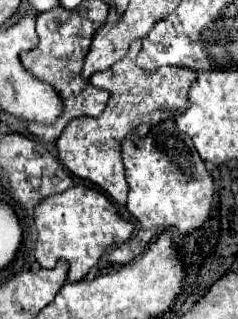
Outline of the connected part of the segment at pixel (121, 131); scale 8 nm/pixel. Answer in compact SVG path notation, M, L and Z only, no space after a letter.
M143 39L133 41L129 53L121 61L117 61L105 71L97 71L95 75L91 75L93 85L111 93L105 111L99 117L79 117L69 121L69 125L57 139L59 161L75 177L91 181L119 205L125 205L127 201L127 181L121 159L123 137L133 129L137 133L147 133L153 125L173 115L171 111L163 109L185 111L189 105L189 89L193 81L197 81L197 73L193 73L193 69L181 69L181 67L159 67L147 75L137 65L137 53L141 51L141 43Z

